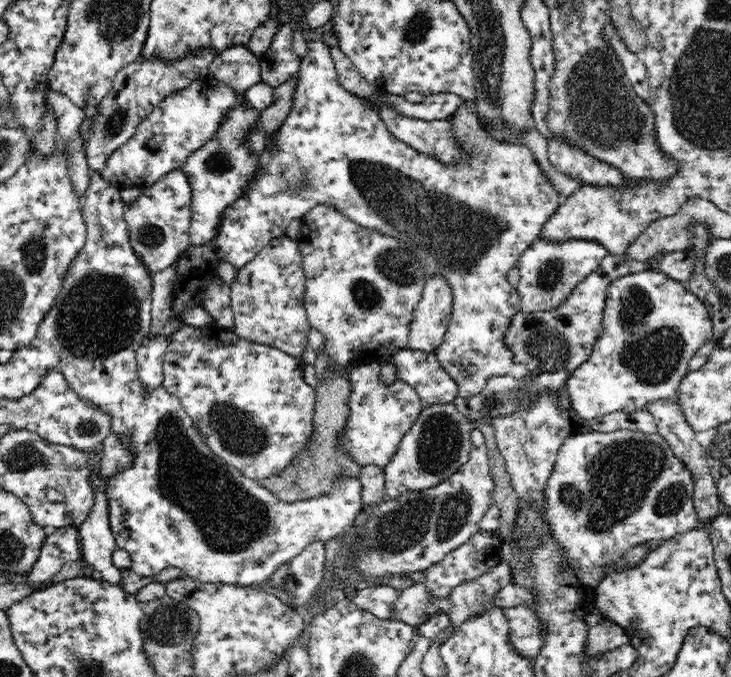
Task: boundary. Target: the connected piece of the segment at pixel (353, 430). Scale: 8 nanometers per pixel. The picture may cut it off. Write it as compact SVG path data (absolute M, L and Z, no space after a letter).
M372 363L356 366L350 372L354 386L350 398L351 415L346 426L346 448L360 466L385 467L424 408L421 398L409 384L397 379L385 384L379 379L380 371L381 365Z

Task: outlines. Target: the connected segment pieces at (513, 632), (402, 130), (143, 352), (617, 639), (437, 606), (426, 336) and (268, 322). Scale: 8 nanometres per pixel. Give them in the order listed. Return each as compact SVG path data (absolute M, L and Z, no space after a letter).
M516 605L503 609L509 626L509 643L514 651L525 659L537 655L542 645L537 616L530 606Z
M385 104L380 106L378 113L395 137L421 153L431 154L444 162L456 161L461 156L461 147L453 142L450 134L448 118L430 122L416 120L394 112Z
M145 336L142 347L138 348L137 373L145 388L163 386L164 355L171 340L171 337L166 336L158 336L154 339Z
M602 619L596 626L589 627L587 648L592 654L605 653L628 644L628 634L622 626L612 620Z
M421 581L406 582L393 606L393 615L399 621L417 626L430 618L429 614L442 614L451 608L451 600L435 599L426 594L425 584Z
M440 275L426 280L421 300L418 302L409 324L408 349L434 352L442 344L452 317L453 300L452 289L441 279Z
M285 234L268 241L260 252L244 266L238 268L237 278L231 285L231 310L234 315L232 332L255 344L271 345L292 356L300 357L308 344L311 324L305 310L305 273L299 242Z

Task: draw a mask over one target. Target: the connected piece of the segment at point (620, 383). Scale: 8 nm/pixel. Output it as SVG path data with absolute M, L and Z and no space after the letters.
M649 269L645 272L630 273L623 278L614 280L607 289L607 300L605 303L605 310L603 313L603 330L599 339L596 340L590 358L583 362L576 368L566 382L566 394L571 397L573 411L578 414L580 419L592 420L602 417L615 411L624 411L628 413L636 412L640 409L646 409L650 401L654 400L672 400L677 401L677 389L680 386L682 377L689 371L689 360L698 352L706 342L713 339L713 322L708 313L708 309L704 307L704 304L700 302L692 292L686 291L682 283L676 280L672 280L666 277L659 271Z

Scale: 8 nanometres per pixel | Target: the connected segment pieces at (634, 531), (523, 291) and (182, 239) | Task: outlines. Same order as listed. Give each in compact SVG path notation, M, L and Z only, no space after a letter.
M620 429L616 432L590 431L571 434L559 448L555 467L546 482L546 506L542 519L566 555L566 565L580 581L596 588L603 580L606 564L615 564L632 548L648 540L666 540L696 526L697 514L692 496L694 473L680 458L671 444L656 433Z
M540 238L534 240L517 262L520 282L516 290L521 312L533 314L559 308L572 295L576 286L600 267L600 261L608 253L604 246L592 240L568 240L558 244L546 243Z
M180 168L172 169L152 186L141 189L140 196L125 205L123 215L131 236L131 247L151 274L171 267L191 246L188 231L192 220L191 200L191 183L187 173Z

